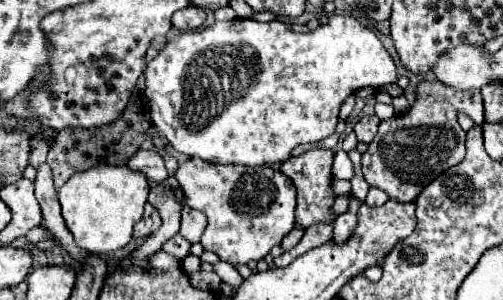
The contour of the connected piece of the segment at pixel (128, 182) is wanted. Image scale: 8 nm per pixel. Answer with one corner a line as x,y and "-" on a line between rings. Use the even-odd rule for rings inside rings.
93,167
87,171
81,171
77,175
73,175
59,191
59,203
63,209
63,219
67,223
67,229
73,233
75,243
89,251
89,253
113,253
117,249
123,249
131,237
133,237
133,225
141,219
143,215
143,205
147,201
149,195
149,183
145,177
141,177
141,173
133,173
131,169
125,167

